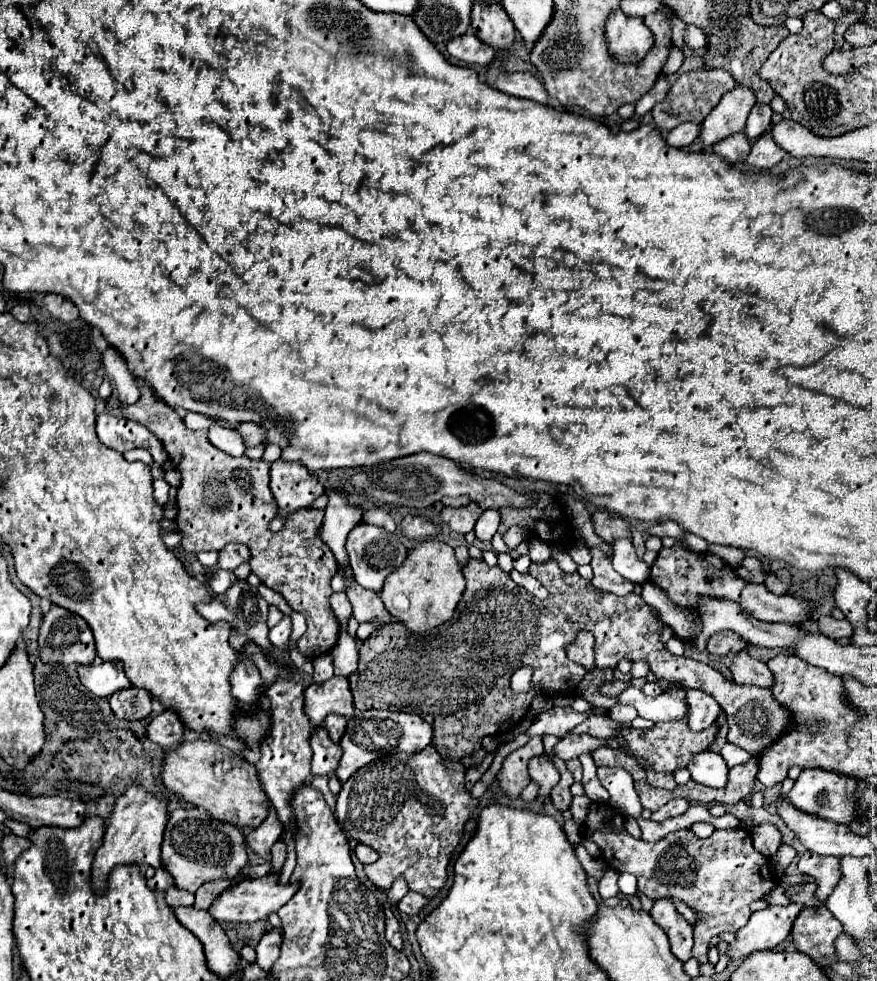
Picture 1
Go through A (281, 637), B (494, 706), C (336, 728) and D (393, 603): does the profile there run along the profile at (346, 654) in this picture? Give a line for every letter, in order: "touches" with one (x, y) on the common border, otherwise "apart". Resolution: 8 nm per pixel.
A: apart
B: touches (356, 665)
C: apart
D: apart

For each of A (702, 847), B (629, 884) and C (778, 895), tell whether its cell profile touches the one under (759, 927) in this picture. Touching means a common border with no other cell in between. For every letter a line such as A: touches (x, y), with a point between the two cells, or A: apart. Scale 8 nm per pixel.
A: touches (745, 924)
B: apart
C: touches (779, 904)

